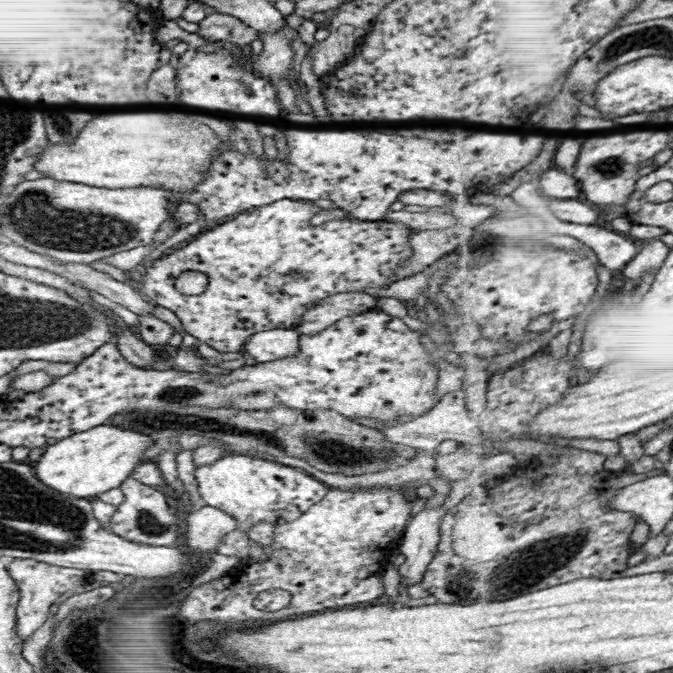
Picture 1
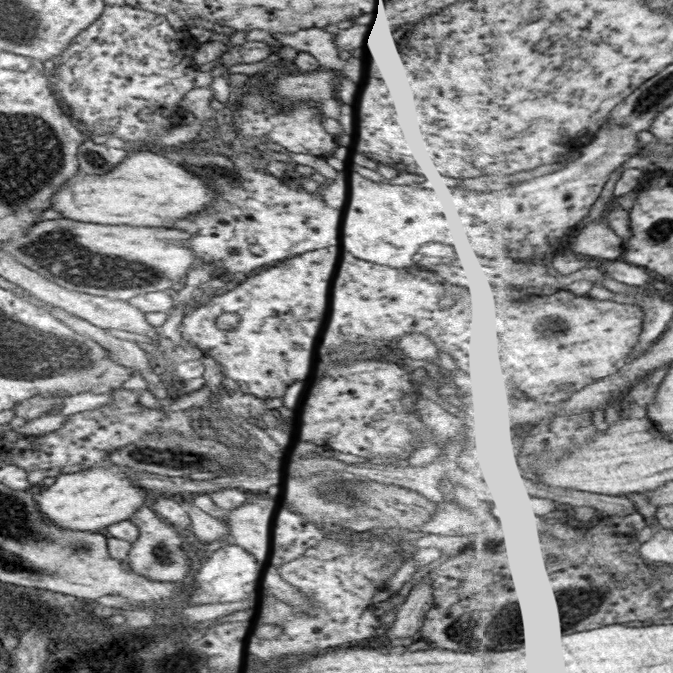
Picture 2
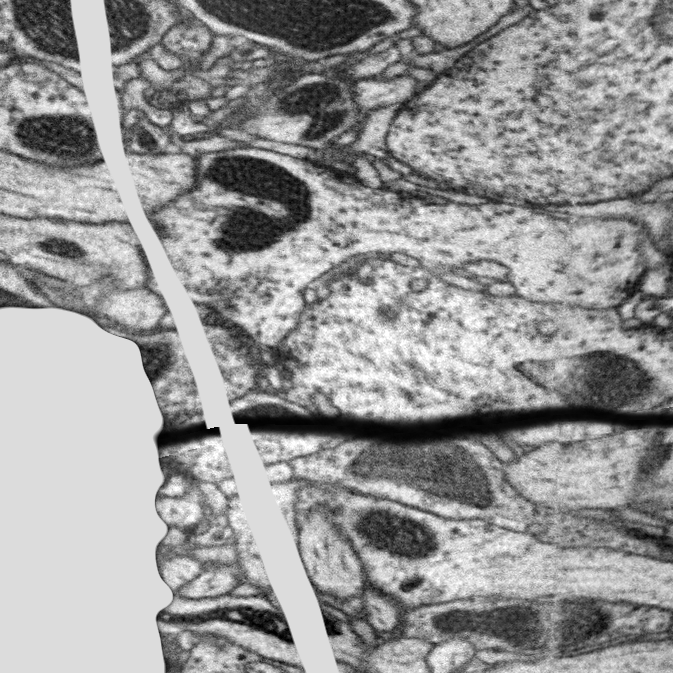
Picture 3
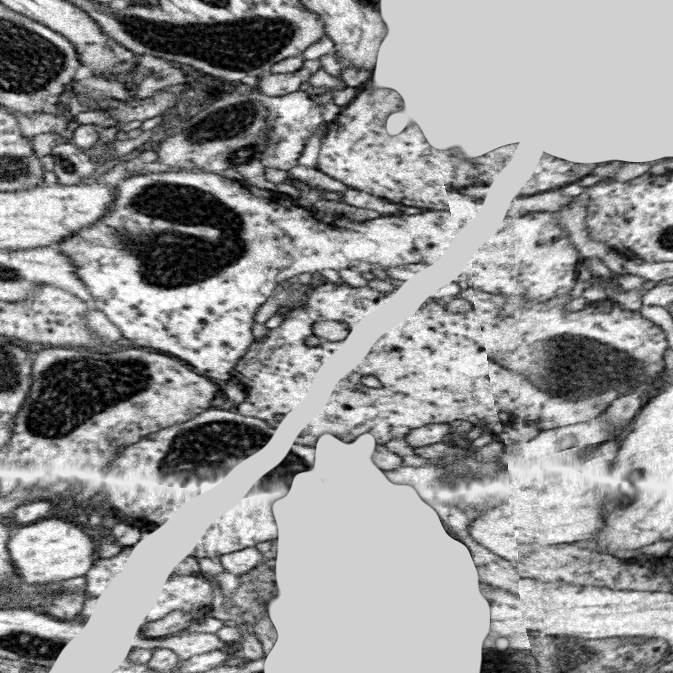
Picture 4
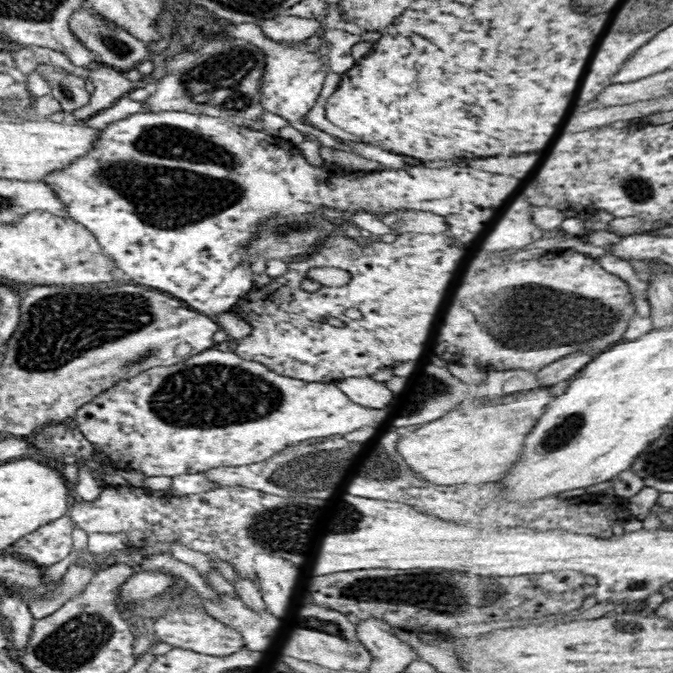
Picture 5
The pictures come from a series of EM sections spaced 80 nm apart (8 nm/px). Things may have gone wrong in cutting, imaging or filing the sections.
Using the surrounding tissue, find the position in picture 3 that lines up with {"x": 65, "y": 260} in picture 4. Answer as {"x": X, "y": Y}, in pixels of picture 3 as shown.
{"x": 117, "y": 235}

